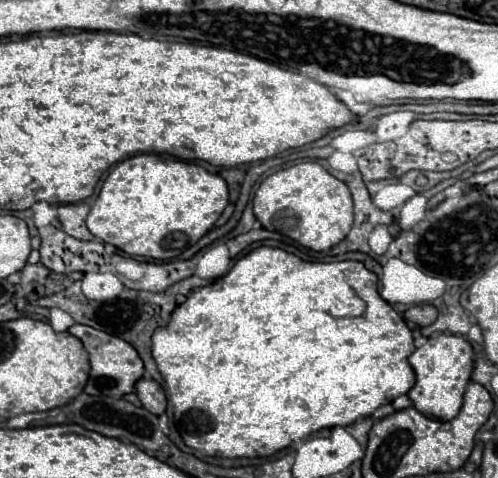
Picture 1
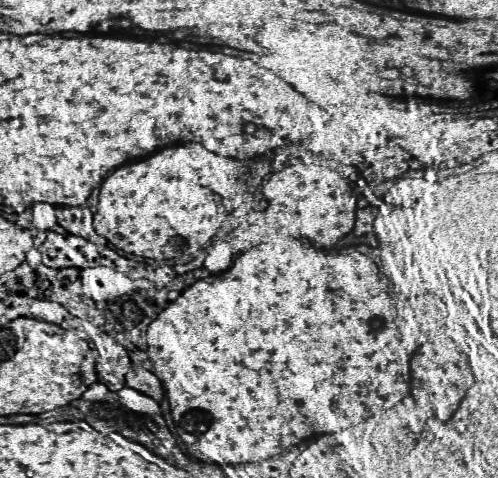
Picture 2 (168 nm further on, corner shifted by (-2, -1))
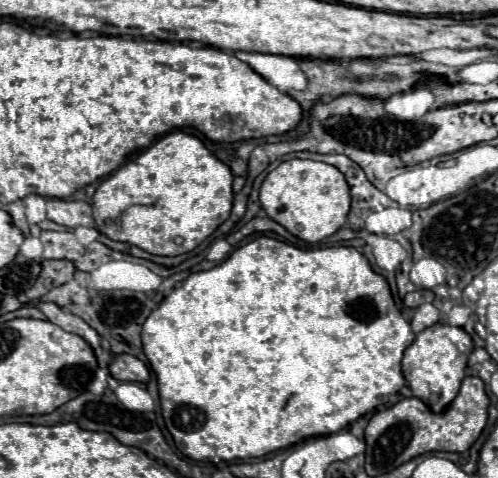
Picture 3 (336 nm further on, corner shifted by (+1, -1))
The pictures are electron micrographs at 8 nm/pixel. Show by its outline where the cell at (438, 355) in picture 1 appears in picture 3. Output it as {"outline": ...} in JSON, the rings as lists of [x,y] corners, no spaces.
{"outline":[[[435,323],[423,329],[415,341],[405,349],[403,375],[415,397],[425,401],[435,413],[443,411],[459,393],[461,381],[467,375],[467,359],[473,351],[471,337],[461,329],[447,323]]]}

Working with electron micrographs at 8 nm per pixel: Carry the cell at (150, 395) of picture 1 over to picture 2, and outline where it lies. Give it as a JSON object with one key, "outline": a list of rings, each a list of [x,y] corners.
{"outline":[[[132,367],[128,371],[126,385],[130,389],[140,389],[140,393],[148,393],[148,397],[152,397],[154,401],[158,401],[162,397],[162,385],[160,385],[158,377],[146,369],[140,369],[140,367]]]}

